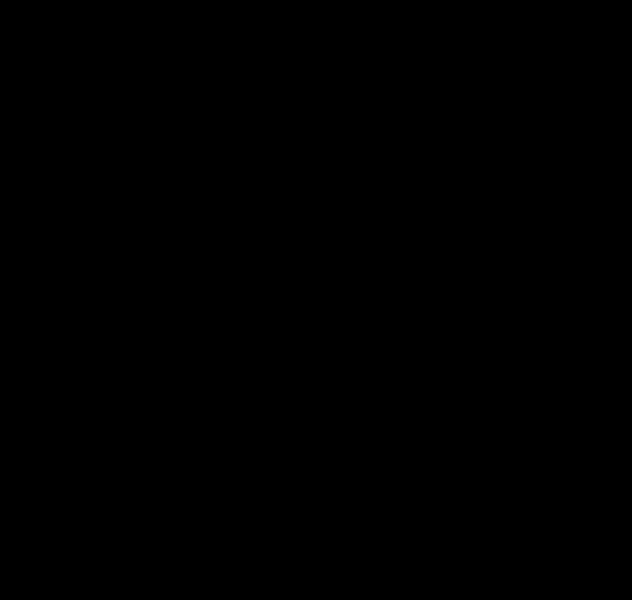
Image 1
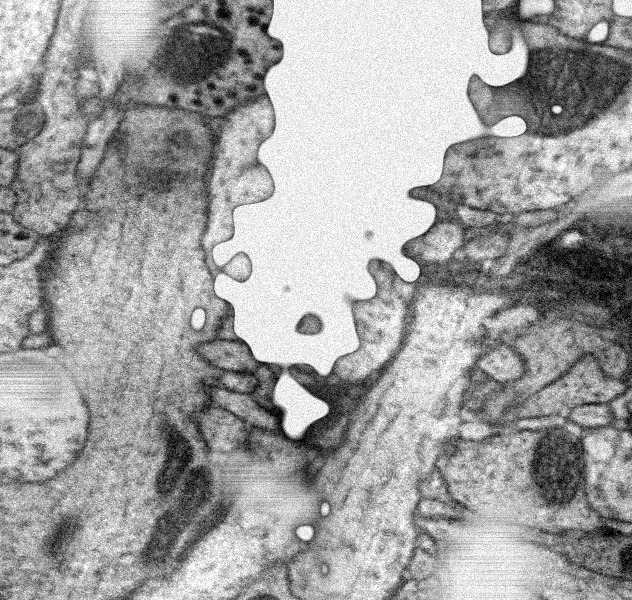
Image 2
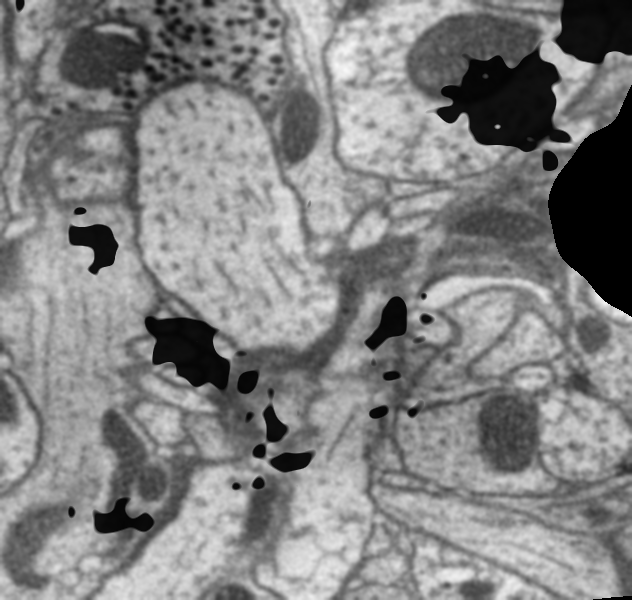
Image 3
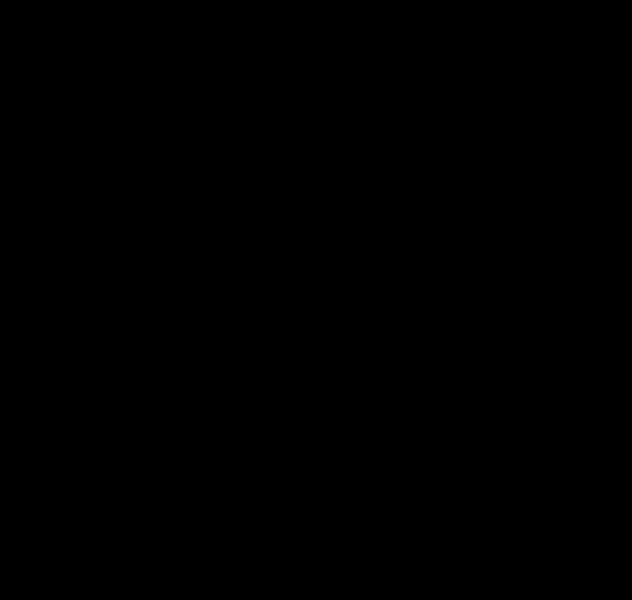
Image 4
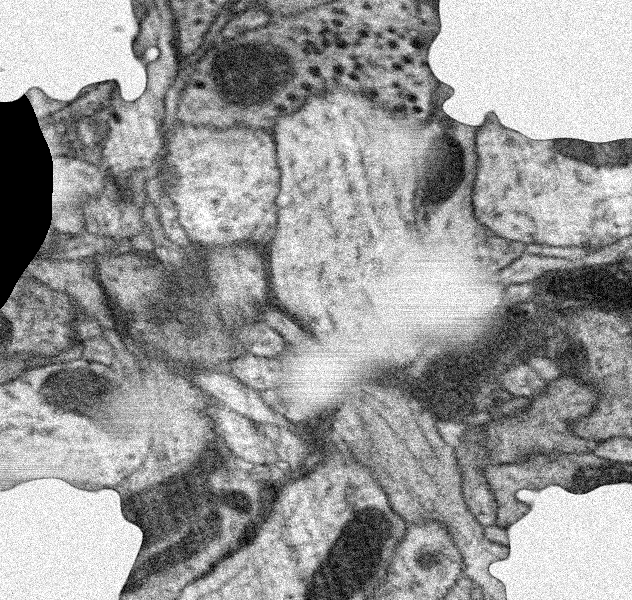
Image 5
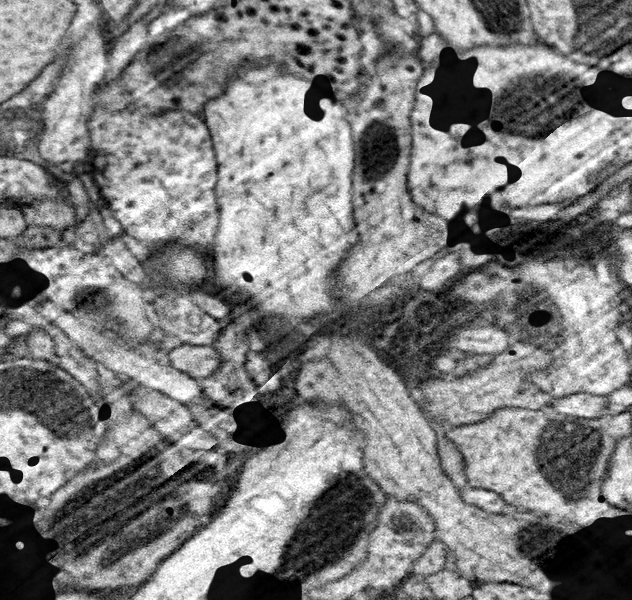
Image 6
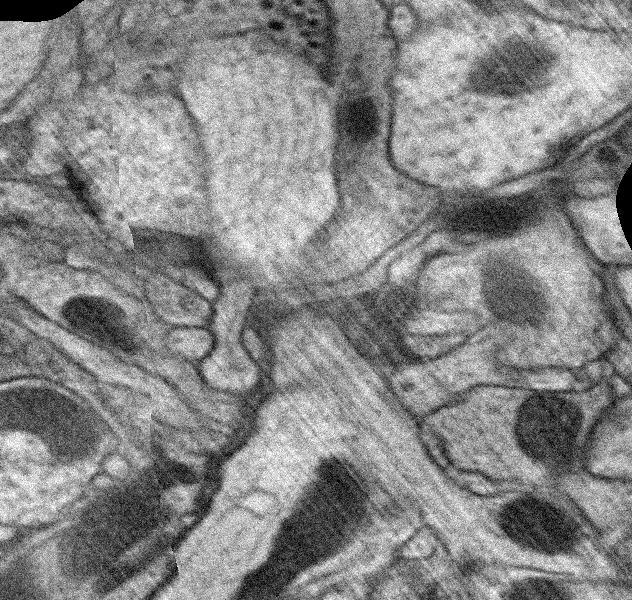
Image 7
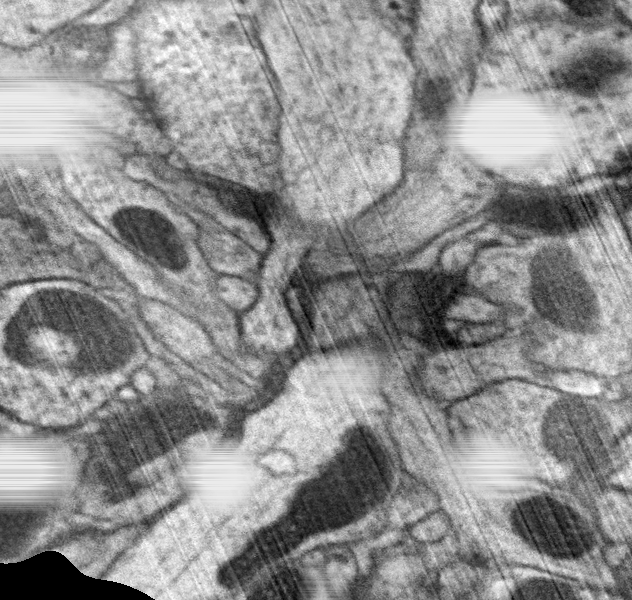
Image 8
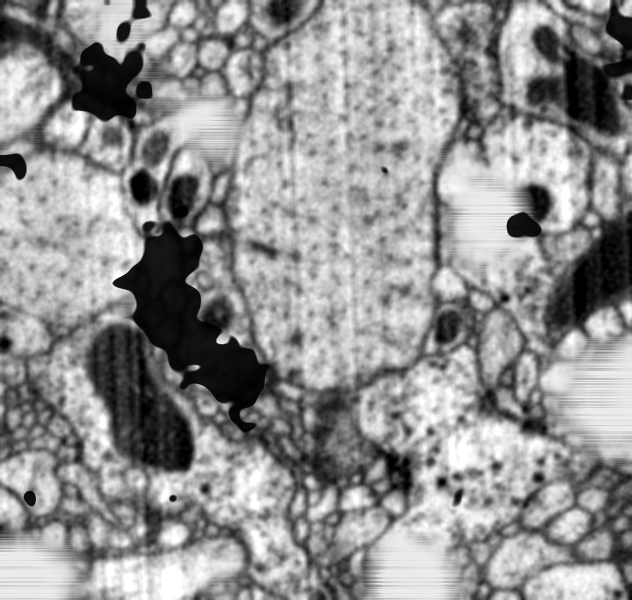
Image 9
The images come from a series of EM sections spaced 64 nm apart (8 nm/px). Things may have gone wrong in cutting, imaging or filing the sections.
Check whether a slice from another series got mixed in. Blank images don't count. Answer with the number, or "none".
9

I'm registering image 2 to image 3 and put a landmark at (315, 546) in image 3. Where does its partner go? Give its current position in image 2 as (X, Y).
(356, 564)

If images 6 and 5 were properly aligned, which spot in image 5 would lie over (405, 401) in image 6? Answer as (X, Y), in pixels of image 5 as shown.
(439, 437)

